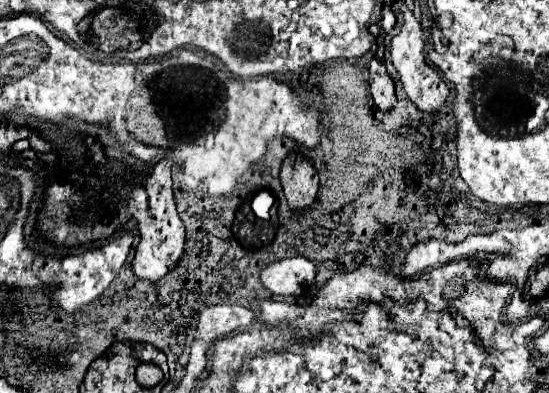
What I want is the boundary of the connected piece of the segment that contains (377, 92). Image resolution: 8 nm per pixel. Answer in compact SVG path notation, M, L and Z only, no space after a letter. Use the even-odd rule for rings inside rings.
M370 65L368 71L370 71L370 93L376 107L382 111L390 109L396 103L396 95L394 95L394 81L386 73L386 67Z

